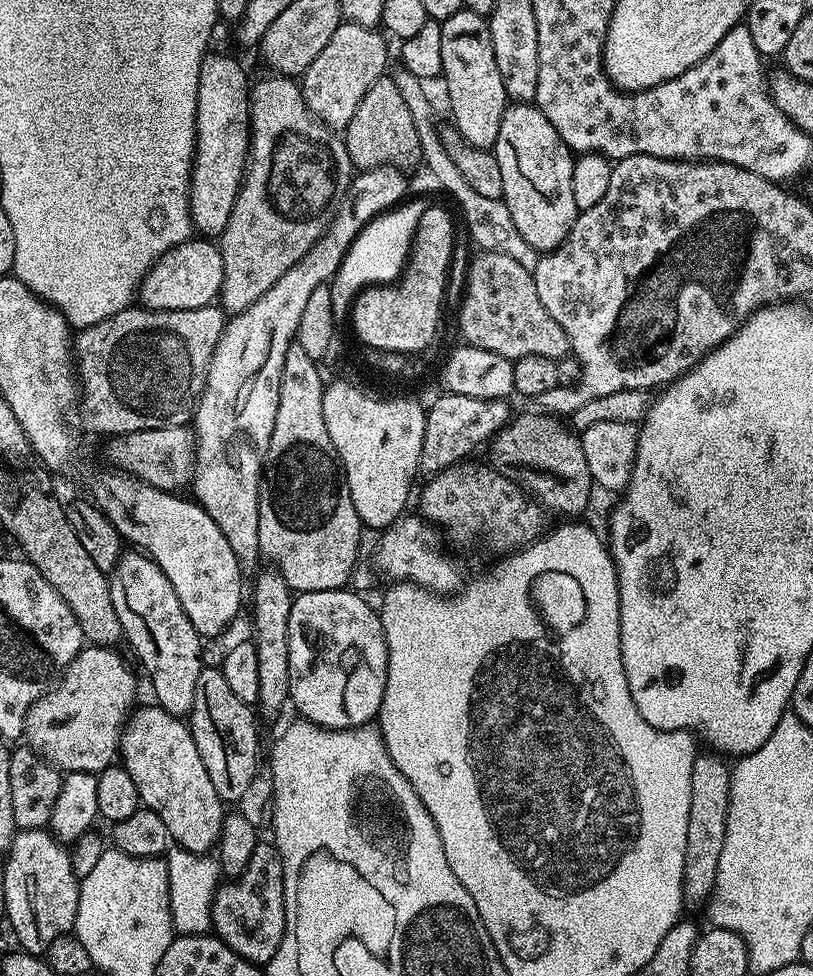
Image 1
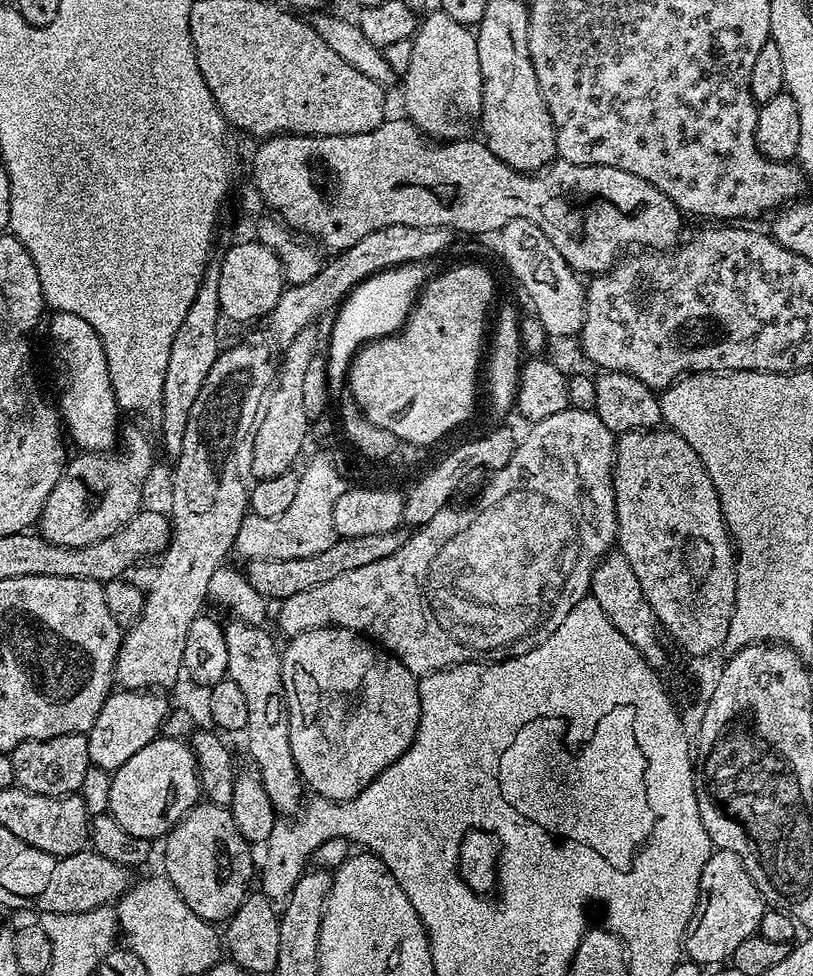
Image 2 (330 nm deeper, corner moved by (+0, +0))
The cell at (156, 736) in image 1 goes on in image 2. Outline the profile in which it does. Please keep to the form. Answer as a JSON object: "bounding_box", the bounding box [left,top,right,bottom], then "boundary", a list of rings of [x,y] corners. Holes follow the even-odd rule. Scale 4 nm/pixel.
{"bounding_box":[163,802,254,922],"boundary":[[[197,802],[193,808],[177,822],[168,833],[164,844],[164,869],[163,875],[168,878],[174,888],[186,902],[198,914],[199,918],[211,922],[226,922],[242,906],[247,898],[250,885],[254,880],[254,868],[252,872],[252,852],[249,842],[238,834],[238,826],[234,826],[231,807],[222,804],[210,804]]]}

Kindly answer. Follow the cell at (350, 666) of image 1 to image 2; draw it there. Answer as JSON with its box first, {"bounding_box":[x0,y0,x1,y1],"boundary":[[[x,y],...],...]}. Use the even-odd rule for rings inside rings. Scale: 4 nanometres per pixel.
{"bounding_box":[280,626,420,801],"boundary":[[[333,626],[331,628],[319,628],[318,630],[306,630],[302,634],[291,637],[287,643],[288,645],[283,645],[280,658],[282,662],[282,686],[284,687],[284,698],[288,701],[290,750],[294,754],[294,762],[300,771],[300,779],[311,791],[313,788],[313,793],[316,796],[324,796],[327,800],[341,801],[354,798],[363,788],[370,786],[370,782],[374,782],[374,778],[378,778],[378,774],[382,774],[382,770],[386,770],[386,766],[390,766],[395,760],[402,758],[402,754],[410,746],[420,721],[418,677],[410,670],[406,670],[406,666],[402,666],[399,659],[378,650],[377,645],[371,639],[365,638],[359,632],[352,632],[348,628]]]}

